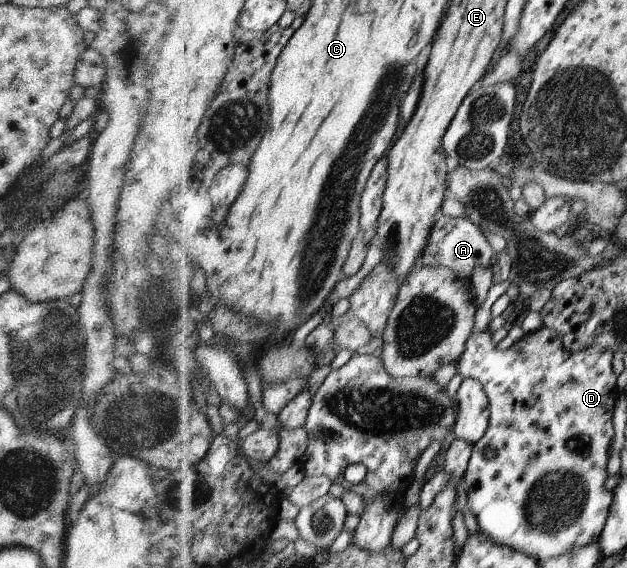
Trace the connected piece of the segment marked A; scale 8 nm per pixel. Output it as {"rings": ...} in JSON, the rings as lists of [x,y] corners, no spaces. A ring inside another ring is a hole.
{"rings":[[[440,216],[438,223],[432,229],[432,234],[423,257],[423,266],[447,266],[461,278],[469,278],[476,268],[491,267],[491,257],[494,251],[478,225],[467,216],[452,218]]]}

